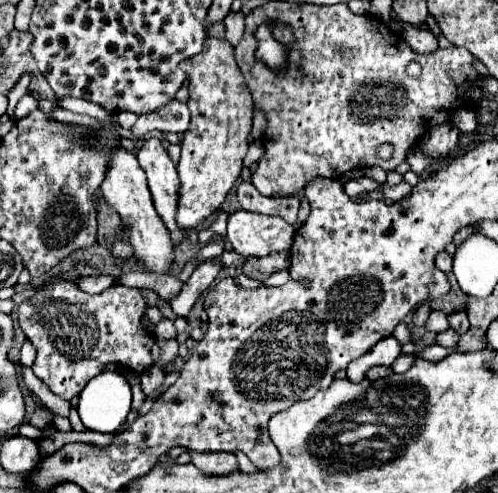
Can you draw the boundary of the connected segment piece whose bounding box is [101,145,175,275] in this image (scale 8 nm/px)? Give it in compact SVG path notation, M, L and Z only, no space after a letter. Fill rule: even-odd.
M113 145L113 149L109 149L109 167L105 171L101 191L107 199L107 203L113 209L117 209L123 223L129 227L135 257L147 267L149 273L155 273L155 275L167 273L171 267L175 249L171 245L171 237L169 237L163 221L157 219L153 201L151 201L151 193L147 189L145 173L139 169L139 163L137 163L137 157L133 151L127 151L123 145Z

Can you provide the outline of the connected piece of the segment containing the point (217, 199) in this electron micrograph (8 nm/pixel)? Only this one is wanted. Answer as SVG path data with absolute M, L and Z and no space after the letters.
M207 37L203 51L181 63L189 79L191 125L181 141L181 159L177 165L181 191L177 221L183 229L193 229L219 209L227 193L239 179L247 137L251 133L253 97L233 57L233 47L225 39Z

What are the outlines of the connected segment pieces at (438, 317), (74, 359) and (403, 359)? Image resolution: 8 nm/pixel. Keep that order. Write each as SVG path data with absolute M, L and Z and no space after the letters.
M431 311L429 319L427 319L427 325L425 325L427 331L431 333L441 333L445 329L449 329L449 323L447 323L447 315L443 311Z
M55 281L45 285L33 299L17 309L19 325L33 343L37 359L33 373L59 397L71 401L85 383L101 373L109 363L123 365L137 373L153 365L151 349L155 339L141 325L147 303L139 289L113 285L99 295L83 293L75 281Z
M401 355L401 357L397 357L397 361L391 365L391 369L393 369L393 373L405 373L413 363L415 363L415 357L413 357L413 355Z

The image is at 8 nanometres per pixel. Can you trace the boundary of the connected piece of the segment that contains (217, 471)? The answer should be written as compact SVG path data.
M191 453L191 463L205 475L229 475L239 471L233 453Z

